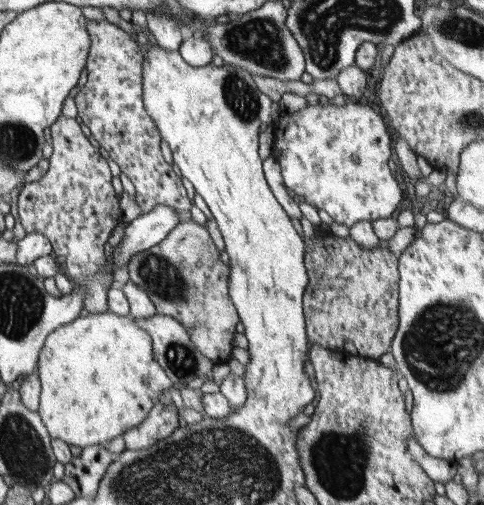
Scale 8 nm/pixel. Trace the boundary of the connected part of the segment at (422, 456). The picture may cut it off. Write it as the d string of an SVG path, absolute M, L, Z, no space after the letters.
M414 436L407 437L407 450L434 482L438 481L445 484L447 481L451 481L455 477L455 474L457 474L458 468L455 462L431 457L417 443Z

